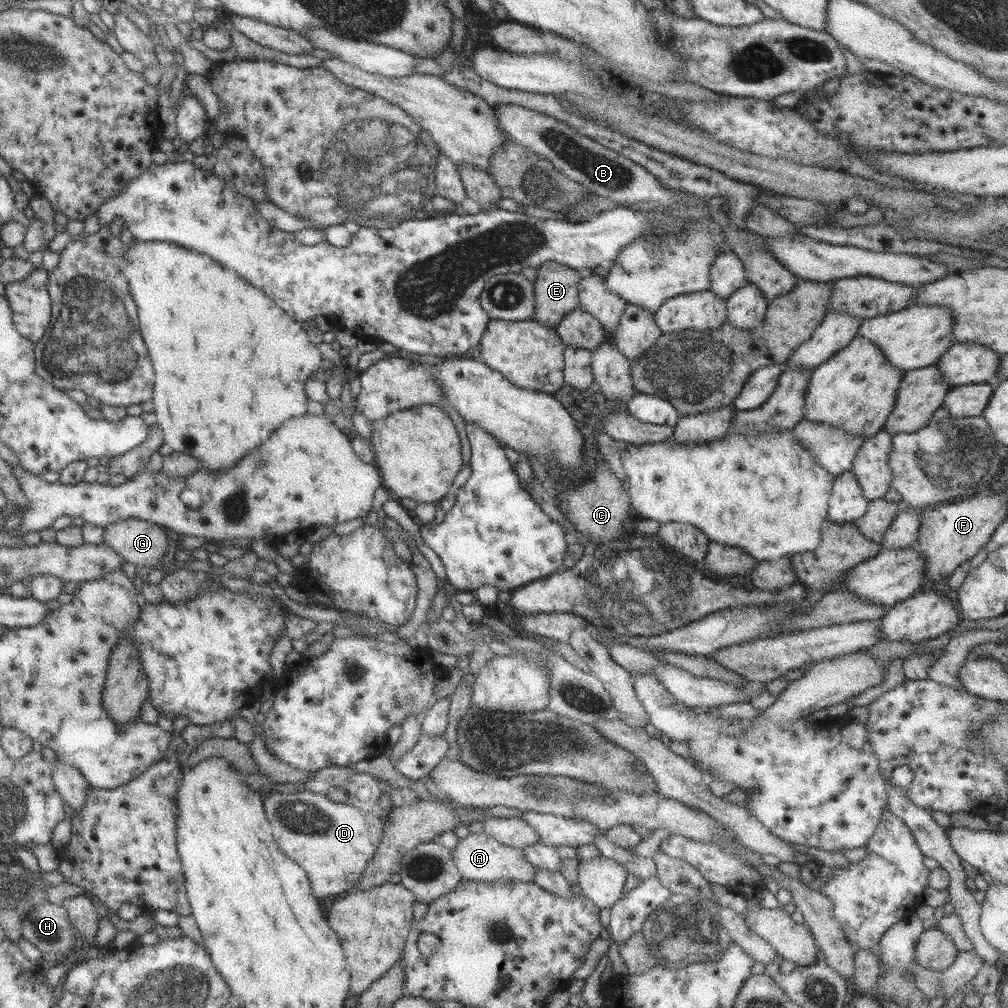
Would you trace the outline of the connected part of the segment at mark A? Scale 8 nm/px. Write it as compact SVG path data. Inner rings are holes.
M470 832L465 838L458 841L451 855L463 879L468 881L495 882L508 879L514 882L533 882L536 869L528 860L523 849L509 847L483 833Z

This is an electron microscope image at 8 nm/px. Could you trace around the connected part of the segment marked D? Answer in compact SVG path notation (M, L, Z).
M309 789L292 793L275 792L263 800L266 818L274 830L274 840L290 860L308 872L316 899L323 900L356 890L380 844L384 822L389 816L388 809L384 811L378 802L374 811L364 813L352 805L330 800Z

